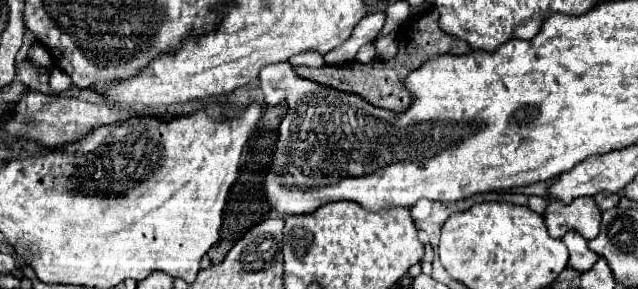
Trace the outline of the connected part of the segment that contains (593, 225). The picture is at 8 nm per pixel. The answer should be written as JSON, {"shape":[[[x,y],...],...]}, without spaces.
{"shape":[[[593,197],[575,199],[571,205],[563,205],[559,201],[549,201],[545,223],[549,235],[561,239],[567,231],[577,231],[587,241],[597,237],[601,225],[601,211],[595,205]]]}

